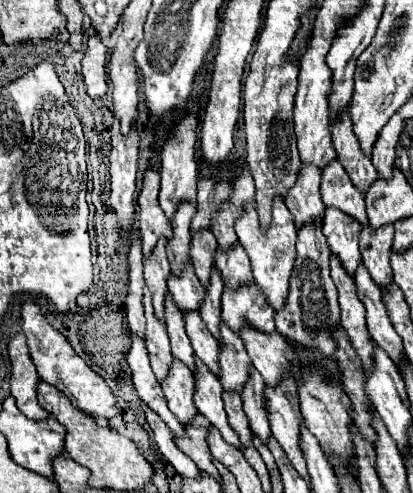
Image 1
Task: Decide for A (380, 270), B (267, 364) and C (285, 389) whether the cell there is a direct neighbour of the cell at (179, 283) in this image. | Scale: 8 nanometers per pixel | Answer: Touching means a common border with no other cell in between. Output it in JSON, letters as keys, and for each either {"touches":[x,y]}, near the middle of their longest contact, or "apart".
{"A":"apart","B":"apart","C":"apart"}

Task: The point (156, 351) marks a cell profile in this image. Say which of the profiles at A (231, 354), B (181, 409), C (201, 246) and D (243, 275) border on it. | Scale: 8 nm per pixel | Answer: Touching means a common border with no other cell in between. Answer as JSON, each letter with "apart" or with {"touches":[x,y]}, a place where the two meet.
{"A":"apart","B":{"touches":[168,370]},"C":"apart","D":"apart"}

